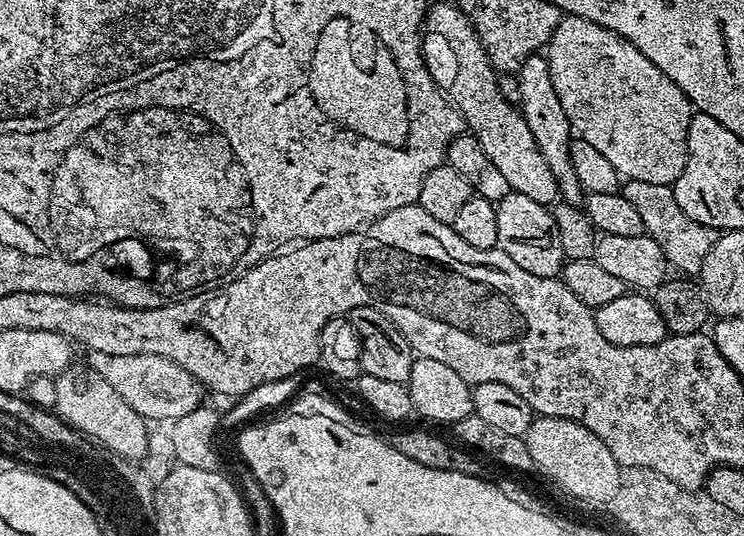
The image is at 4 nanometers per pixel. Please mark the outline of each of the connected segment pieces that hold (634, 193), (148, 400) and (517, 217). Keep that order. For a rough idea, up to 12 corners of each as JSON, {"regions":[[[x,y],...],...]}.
{"regions":[[[624,180],[669,265],[699,277],[720,229],[682,214],[667,184]],[[88,352],[145,421],[171,422],[206,389],[158,354]],[[511,192],[496,204],[498,242],[522,270],[566,263],[552,208]]]}

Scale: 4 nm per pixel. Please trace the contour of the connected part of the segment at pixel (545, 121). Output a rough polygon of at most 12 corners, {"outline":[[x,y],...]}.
{"outline":[[547,55],[515,73],[519,110],[538,142],[559,199],[583,205],[574,174],[570,118]]}

